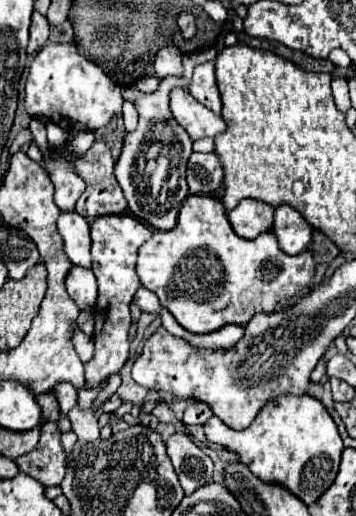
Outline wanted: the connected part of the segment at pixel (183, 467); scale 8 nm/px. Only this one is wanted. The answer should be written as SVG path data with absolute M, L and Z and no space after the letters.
M175 432L167 438L167 454L179 476L185 494L193 494L199 486L205 486L213 478L211 458L185 434Z

